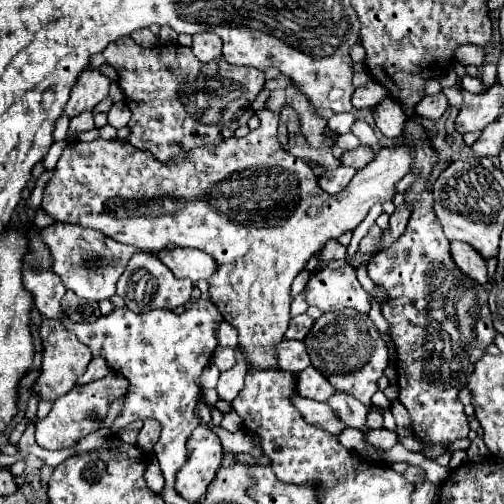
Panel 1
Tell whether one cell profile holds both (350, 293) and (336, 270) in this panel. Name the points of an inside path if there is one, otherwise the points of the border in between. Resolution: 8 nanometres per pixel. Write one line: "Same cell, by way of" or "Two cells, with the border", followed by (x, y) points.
Same cell, by way of (341, 282)

